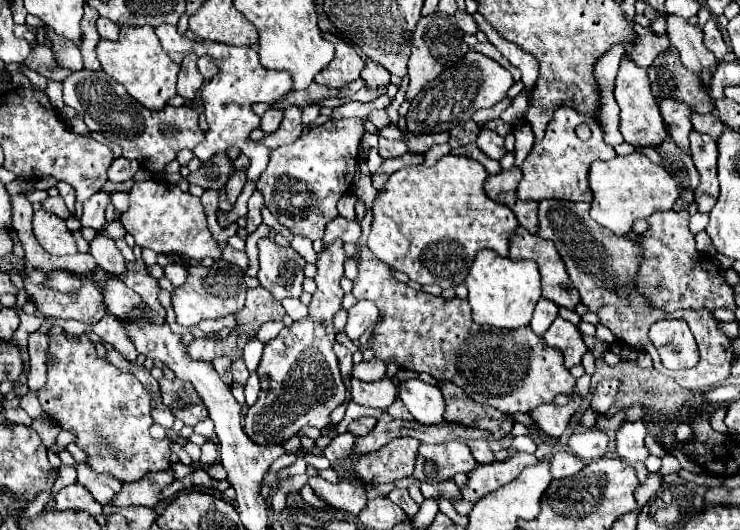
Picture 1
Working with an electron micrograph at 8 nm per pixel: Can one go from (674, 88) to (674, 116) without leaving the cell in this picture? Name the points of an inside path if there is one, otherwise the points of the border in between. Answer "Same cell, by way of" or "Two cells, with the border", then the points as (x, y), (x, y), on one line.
Two cells, with the border (658, 101), (665, 98), (680, 100), (681, 102), (684, 102), (685, 104), (688, 104), (691, 107), (692, 113)

